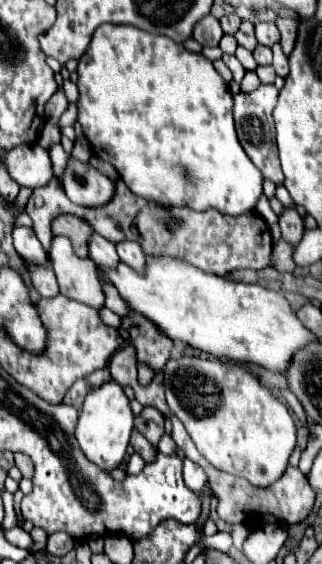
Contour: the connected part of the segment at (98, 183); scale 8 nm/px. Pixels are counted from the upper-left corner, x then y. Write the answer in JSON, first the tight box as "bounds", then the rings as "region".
{"bounds":[62,156,114,206],"region":[[[72,156],[62,174],[62,188],[78,206],[102,206],[114,196],[114,182],[108,176]]]}

